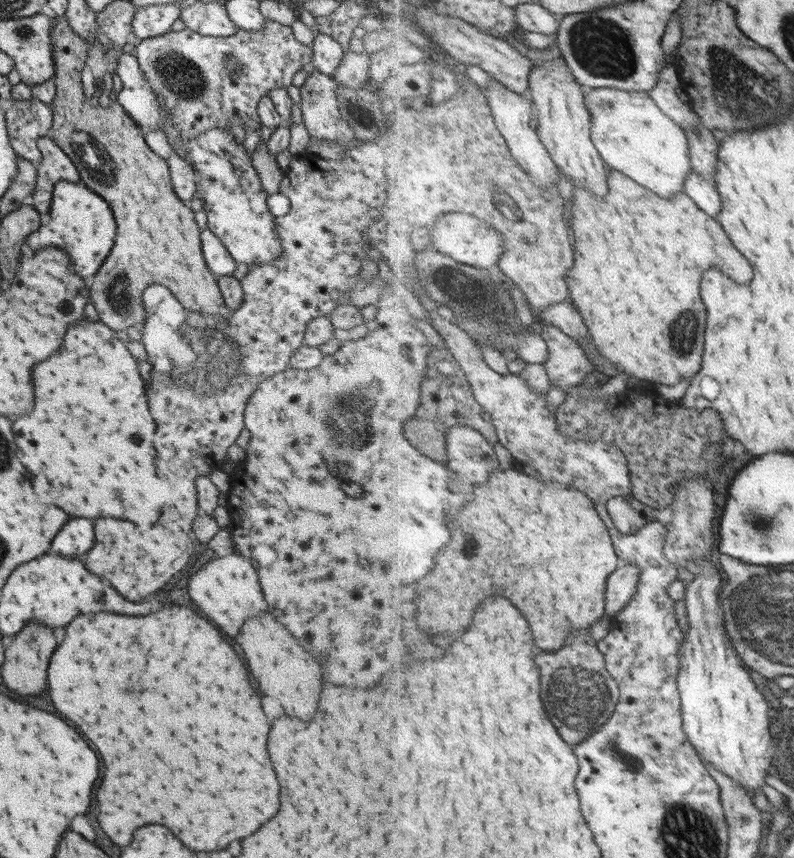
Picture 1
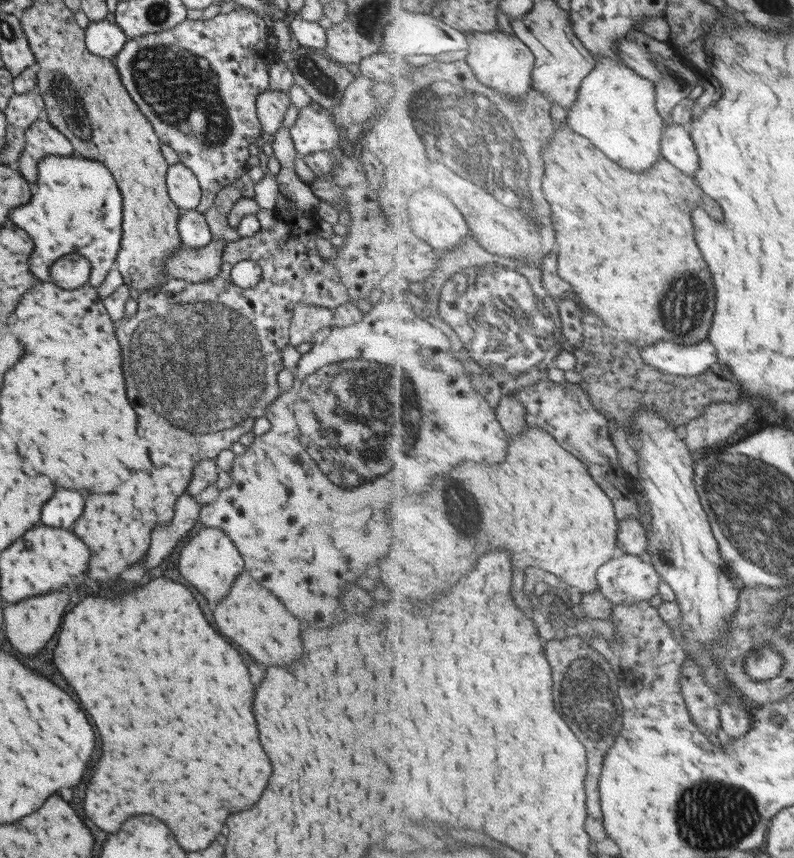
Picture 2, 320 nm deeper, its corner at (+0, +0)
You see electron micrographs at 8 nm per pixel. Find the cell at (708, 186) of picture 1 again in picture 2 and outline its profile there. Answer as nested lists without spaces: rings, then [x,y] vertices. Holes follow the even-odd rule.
[[[667,125],[662,148],[662,156],[665,159],[669,159],[669,162],[683,172],[696,178],[700,157],[697,155],[697,148],[690,132],[687,132],[682,125]]]

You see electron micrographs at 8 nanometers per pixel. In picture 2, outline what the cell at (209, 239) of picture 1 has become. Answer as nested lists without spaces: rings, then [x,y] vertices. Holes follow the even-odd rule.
[[[180,210],[176,222],[177,232],[183,246],[198,249],[211,241],[204,216],[193,210]]]

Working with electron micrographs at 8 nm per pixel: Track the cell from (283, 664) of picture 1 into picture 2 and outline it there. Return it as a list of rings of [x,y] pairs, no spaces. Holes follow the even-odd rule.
[[[241,572],[231,583],[221,602],[215,604],[211,616],[217,630],[231,642],[241,646],[253,660],[265,666],[291,666],[301,654],[299,622],[281,606],[282,602],[247,572]]]

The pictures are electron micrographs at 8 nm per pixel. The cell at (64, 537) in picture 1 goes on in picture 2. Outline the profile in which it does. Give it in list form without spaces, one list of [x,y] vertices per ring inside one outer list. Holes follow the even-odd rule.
[[[55,488],[51,498],[41,506],[41,522],[45,526],[63,526],[71,532],[73,520],[83,510],[83,498],[77,490]]]

